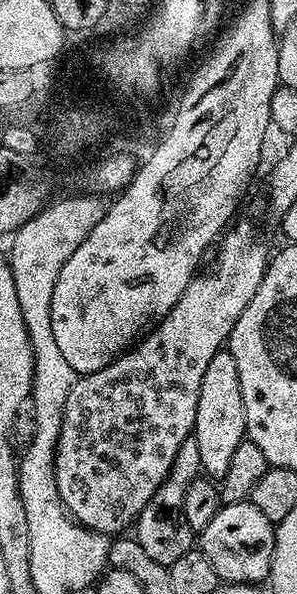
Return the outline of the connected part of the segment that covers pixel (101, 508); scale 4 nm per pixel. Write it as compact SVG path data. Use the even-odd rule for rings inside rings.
M235 221L221 235L220 245L217 247L217 250L219 249L218 263L215 264L214 271L211 274L202 272L193 278L182 299L172 308L172 312L168 312L168 316L163 318L153 330L149 331L133 349L115 358L102 370L79 377L77 384L72 388L72 392L68 392L68 404L64 408L62 431L58 433L58 447L54 452L54 475L56 476L56 488L60 492L60 500L64 504L67 514L81 526L87 526L89 530L111 536L118 536L129 531L126 529L129 526L131 529L137 523L143 508L171 477L172 471L170 469L173 468L174 461L177 460L178 453L182 450L182 445L188 442L188 439L194 433L196 404L200 404L200 380L204 380L204 371L207 370L209 362L212 361L212 356L216 356L216 352L227 345L236 320L242 315L244 308L248 308L252 296L256 296L256 288L260 288L260 280L264 280L266 275L268 253L266 254L265 244L258 239L258 234L254 231L252 223L237 222Z

